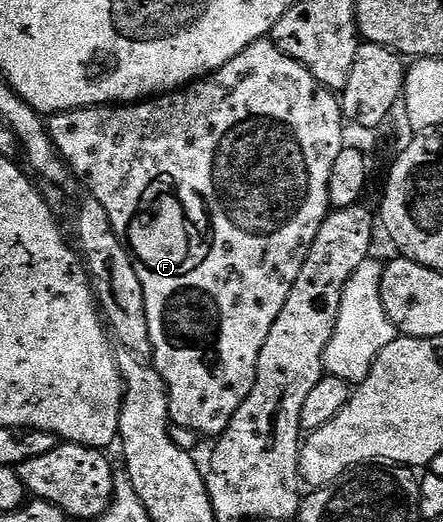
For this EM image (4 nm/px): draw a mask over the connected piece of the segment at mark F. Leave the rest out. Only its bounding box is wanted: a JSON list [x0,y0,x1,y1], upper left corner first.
[47,41,345,439]

